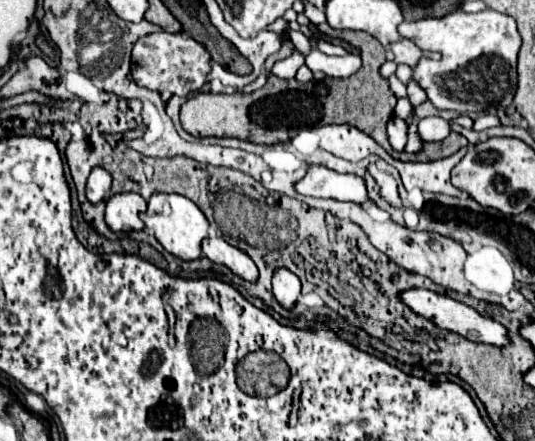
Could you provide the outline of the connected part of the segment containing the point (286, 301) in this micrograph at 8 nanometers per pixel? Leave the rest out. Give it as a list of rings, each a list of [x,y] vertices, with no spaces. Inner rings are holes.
[[[278,267],[272,277],[272,293],[282,307],[292,309],[300,295],[300,279],[286,267]]]

